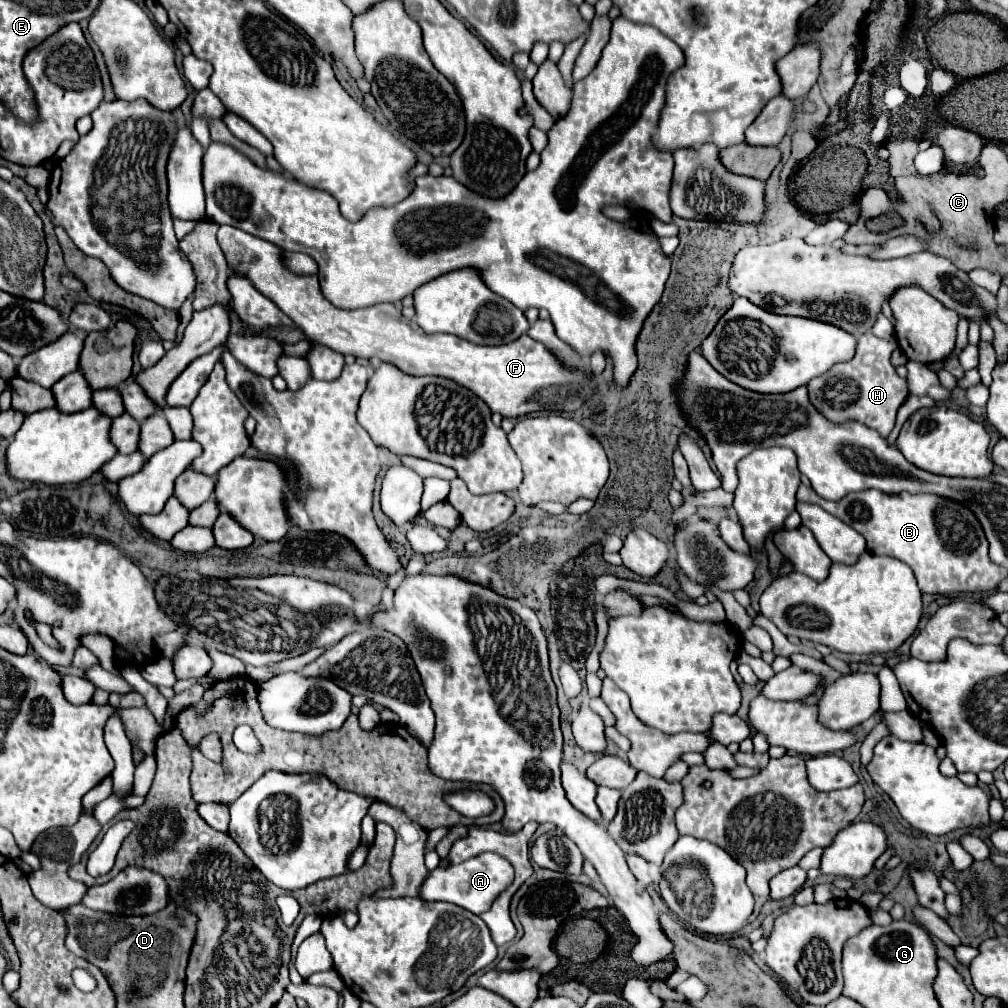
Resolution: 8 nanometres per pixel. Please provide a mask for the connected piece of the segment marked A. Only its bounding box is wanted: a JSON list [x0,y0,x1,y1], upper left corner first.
[420,852,514,914]

